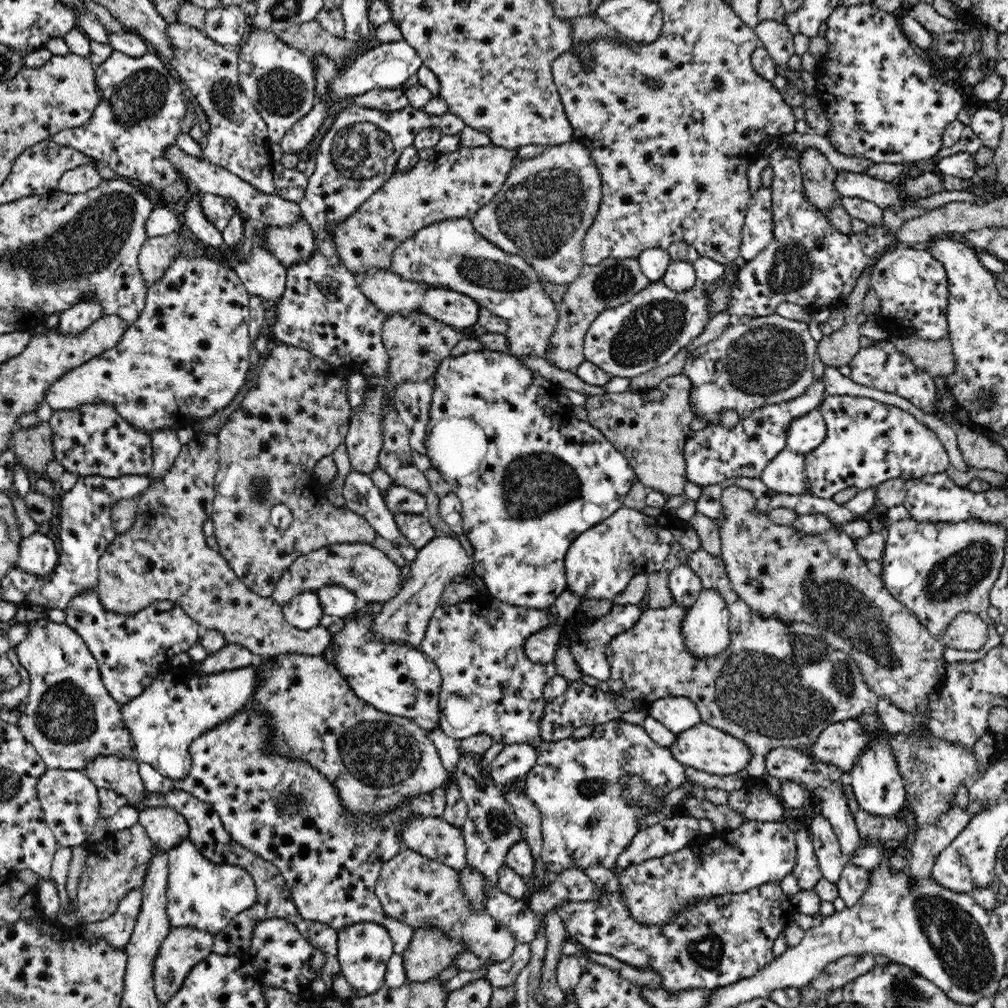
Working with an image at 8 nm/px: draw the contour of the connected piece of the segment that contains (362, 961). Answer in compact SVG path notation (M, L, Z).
M358 922L358 924L352 924L348 928L342 928L337 935L337 959L339 960L342 974L344 974L348 983L352 985L354 996L365 997L378 992L383 987L387 962L394 953L389 932L380 924L376 924L376 922Z

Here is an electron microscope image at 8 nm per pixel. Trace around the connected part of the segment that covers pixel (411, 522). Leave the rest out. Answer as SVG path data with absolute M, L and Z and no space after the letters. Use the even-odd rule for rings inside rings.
M399 513L395 521L406 537L407 543L414 548L424 548L430 540L436 537L436 530L430 523L427 514Z

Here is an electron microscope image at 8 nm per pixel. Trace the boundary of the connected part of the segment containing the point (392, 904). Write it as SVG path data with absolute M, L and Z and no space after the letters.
M404 846L387 860L380 869L375 893L388 918L399 920L414 930L433 928L442 936L458 939L466 951L475 954L482 962L500 964L515 951L516 937L510 927L496 921L488 909L474 907L462 887L460 871L440 864Z

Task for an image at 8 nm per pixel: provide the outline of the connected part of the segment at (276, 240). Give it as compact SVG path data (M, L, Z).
M305 218L290 228L270 228L267 226L268 247L272 249L272 255L280 259L280 263L286 268L296 261L307 259L315 247L315 240L311 228L308 227Z

